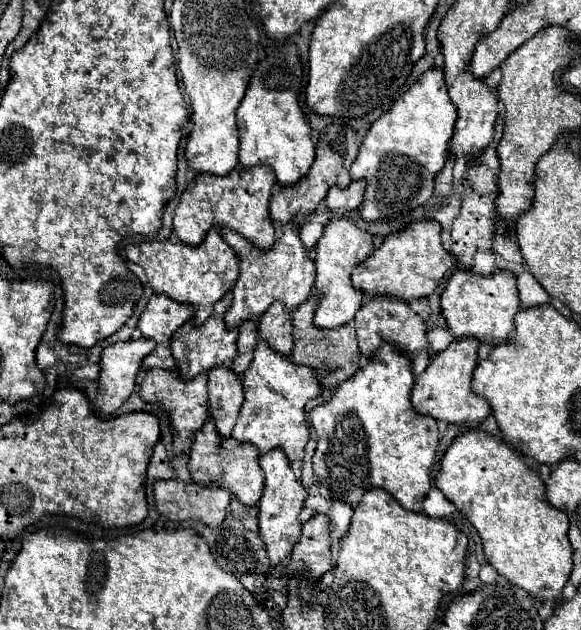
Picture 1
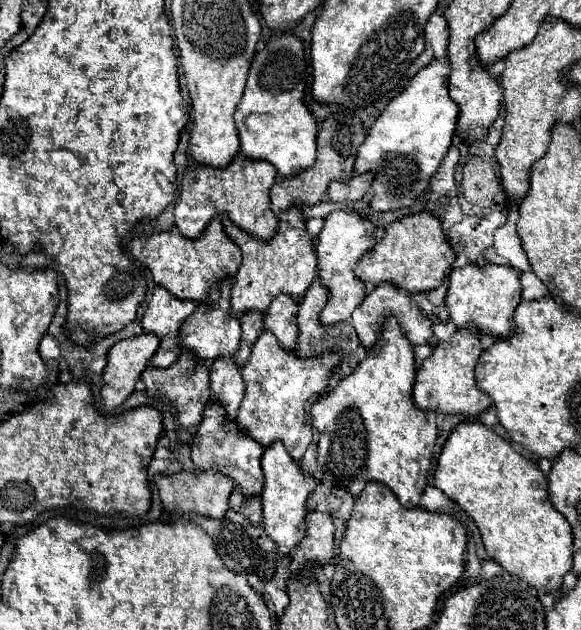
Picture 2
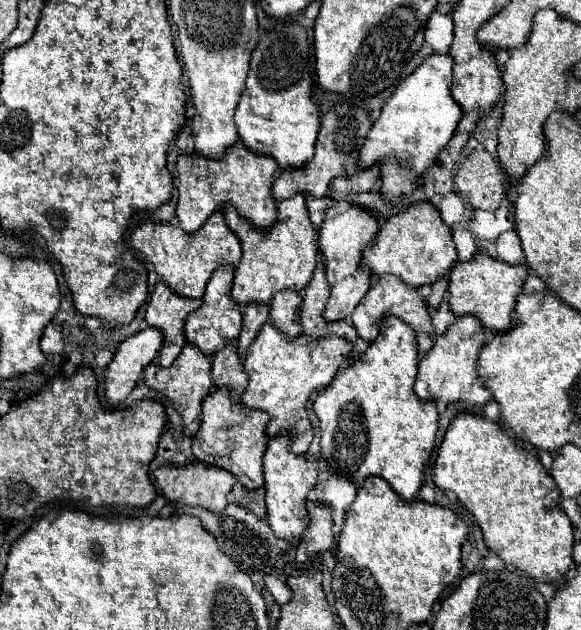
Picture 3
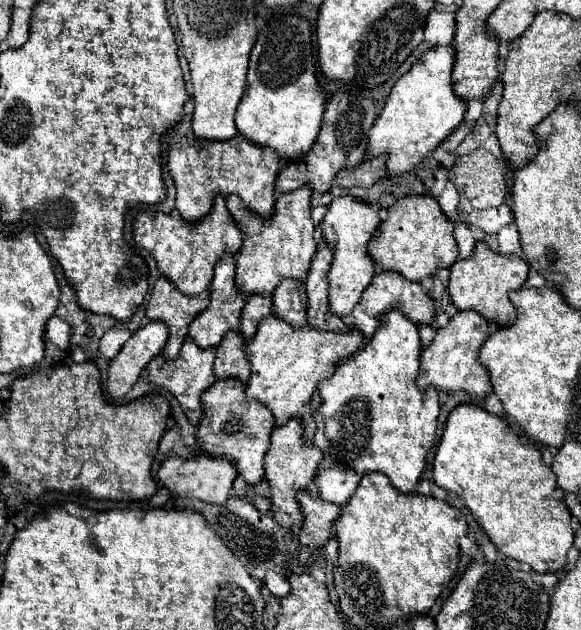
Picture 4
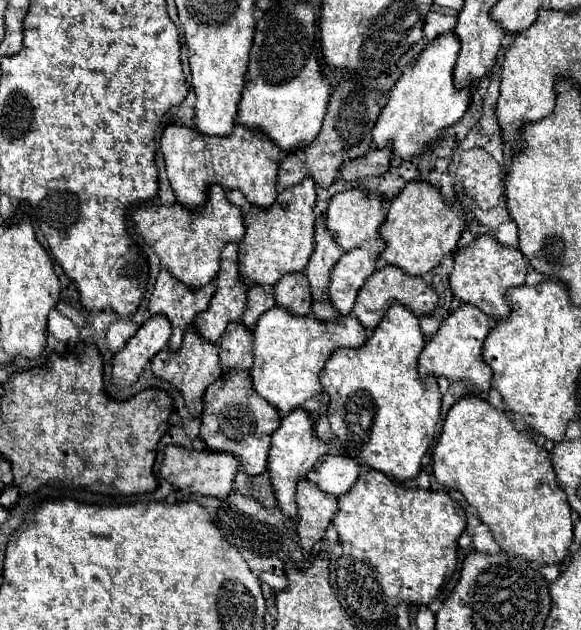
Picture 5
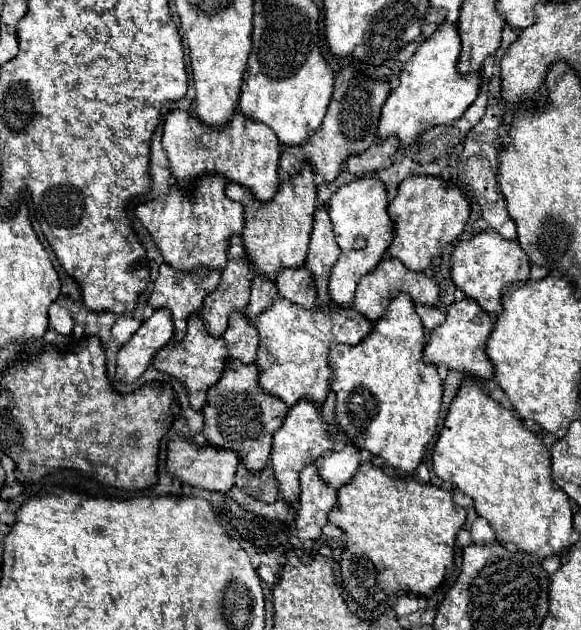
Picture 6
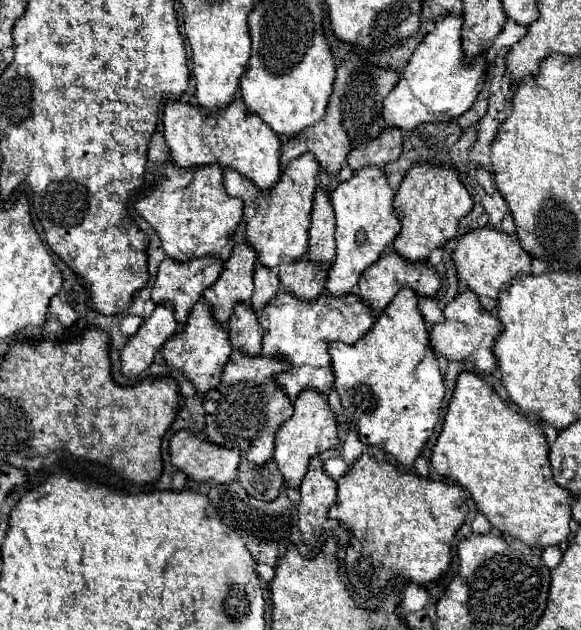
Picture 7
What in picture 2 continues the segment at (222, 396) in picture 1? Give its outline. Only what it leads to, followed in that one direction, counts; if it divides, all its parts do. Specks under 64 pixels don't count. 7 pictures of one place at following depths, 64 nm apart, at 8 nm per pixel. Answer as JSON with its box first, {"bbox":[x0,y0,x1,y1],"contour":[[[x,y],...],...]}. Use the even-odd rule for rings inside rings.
{"bbox":[210,358,244,422],"contour":[[[218,358],[210,366],[210,390],[212,400],[224,406],[228,422],[234,422],[244,398],[244,380],[234,358]]]}

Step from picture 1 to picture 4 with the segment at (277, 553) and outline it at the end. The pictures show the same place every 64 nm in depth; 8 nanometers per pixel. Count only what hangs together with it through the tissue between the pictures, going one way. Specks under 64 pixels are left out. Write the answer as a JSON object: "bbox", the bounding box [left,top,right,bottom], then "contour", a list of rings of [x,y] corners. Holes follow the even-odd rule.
{"bbox":[264,422,322,530],"contour":[[[288,422],[288,426],[276,428],[272,432],[272,444],[264,458],[264,470],[266,470],[266,480],[270,484],[272,516],[278,526],[286,530],[294,530],[304,524],[296,494],[300,490],[306,490],[308,484],[314,480],[320,460],[322,460],[322,450],[314,446],[304,446],[304,442],[300,442],[300,422]]]}

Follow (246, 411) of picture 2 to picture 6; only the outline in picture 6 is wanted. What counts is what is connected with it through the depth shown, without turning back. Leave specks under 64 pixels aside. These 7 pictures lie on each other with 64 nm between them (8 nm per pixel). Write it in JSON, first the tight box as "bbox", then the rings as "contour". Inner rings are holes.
{"bbox":[256,298,372,408],"contour":[[[276,298],[276,302],[256,318],[256,330],[260,336],[260,344],[258,344],[258,358],[256,358],[256,366],[258,366],[258,384],[260,388],[282,400],[288,408],[292,408],[298,400],[310,400],[314,402],[318,408],[322,408],[322,402],[326,400],[328,394],[328,352],[332,344],[360,344],[372,330],[372,324],[360,316],[352,306],[350,308],[338,308],[332,310],[332,314],[328,312],[320,312],[316,308],[304,310],[288,300],[280,300]]]}

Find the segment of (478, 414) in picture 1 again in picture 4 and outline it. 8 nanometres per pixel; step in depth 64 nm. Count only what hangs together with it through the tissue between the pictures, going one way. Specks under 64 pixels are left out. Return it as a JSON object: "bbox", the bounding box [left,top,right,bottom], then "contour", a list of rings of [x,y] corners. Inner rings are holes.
{"bbox":[416,310,492,402],"contour":[[[464,310],[454,314],[448,326],[436,332],[434,342],[422,350],[420,374],[416,378],[416,386],[422,392],[426,388],[434,388],[436,392],[444,394],[466,392],[472,400],[482,402],[492,392],[486,368],[478,362],[478,350],[482,348],[486,338],[488,338],[488,322],[478,312]]]}

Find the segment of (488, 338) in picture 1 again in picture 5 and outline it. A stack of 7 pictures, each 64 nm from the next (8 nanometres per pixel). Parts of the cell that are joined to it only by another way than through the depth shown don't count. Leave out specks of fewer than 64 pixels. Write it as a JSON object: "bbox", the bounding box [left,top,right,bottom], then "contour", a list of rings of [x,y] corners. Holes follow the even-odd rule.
{"bbox":[450,234,528,320],"contour":[[[484,234],[476,238],[468,248],[458,248],[454,254],[454,270],[450,274],[450,288],[452,294],[462,304],[478,306],[486,316],[494,320],[504,320],[510,316],[510,306],[506,302],[506,290],[512,286],[524,284],[528,262],[516,248],[502,248],[498,242]]]}

